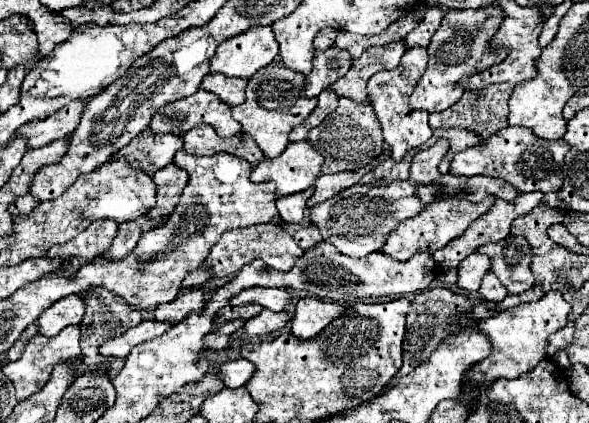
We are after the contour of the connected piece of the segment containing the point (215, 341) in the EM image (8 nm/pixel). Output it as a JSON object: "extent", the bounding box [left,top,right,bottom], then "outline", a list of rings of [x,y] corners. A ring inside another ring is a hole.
{"extent":[205,320,245,350],"outline":[[[243,320],[225,322],[217,332],[211,332],[205,336],[205,350],[223,350],[233,340],[233,334],[245,326]]]}

